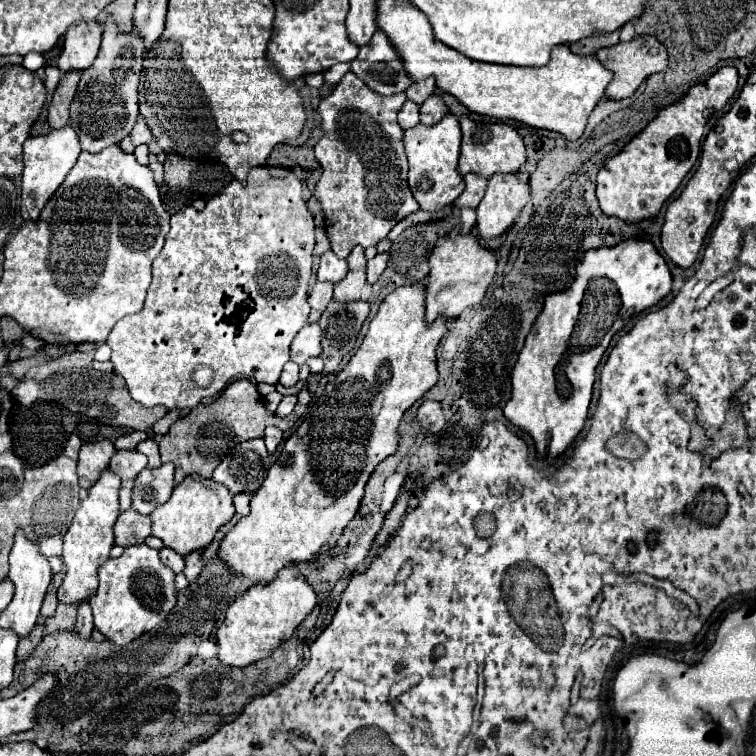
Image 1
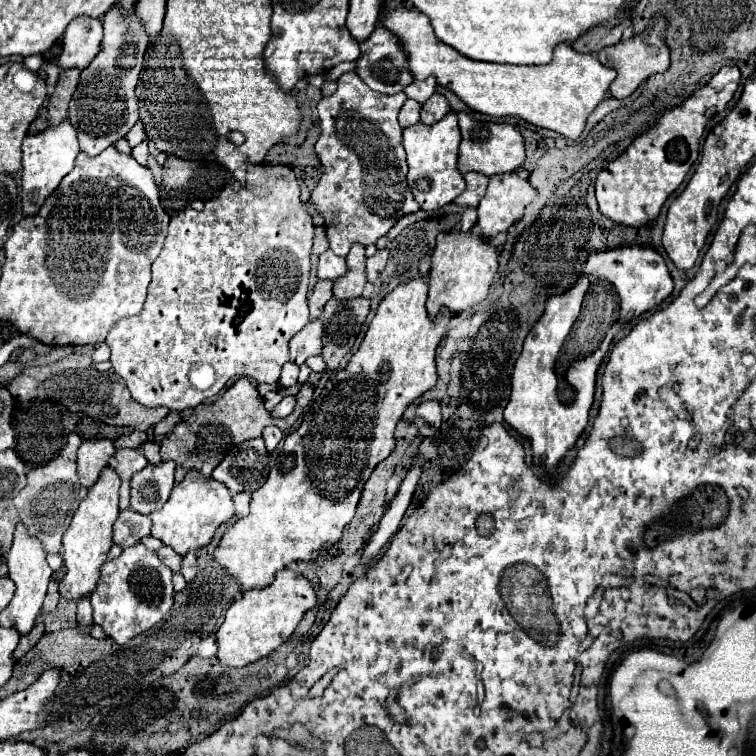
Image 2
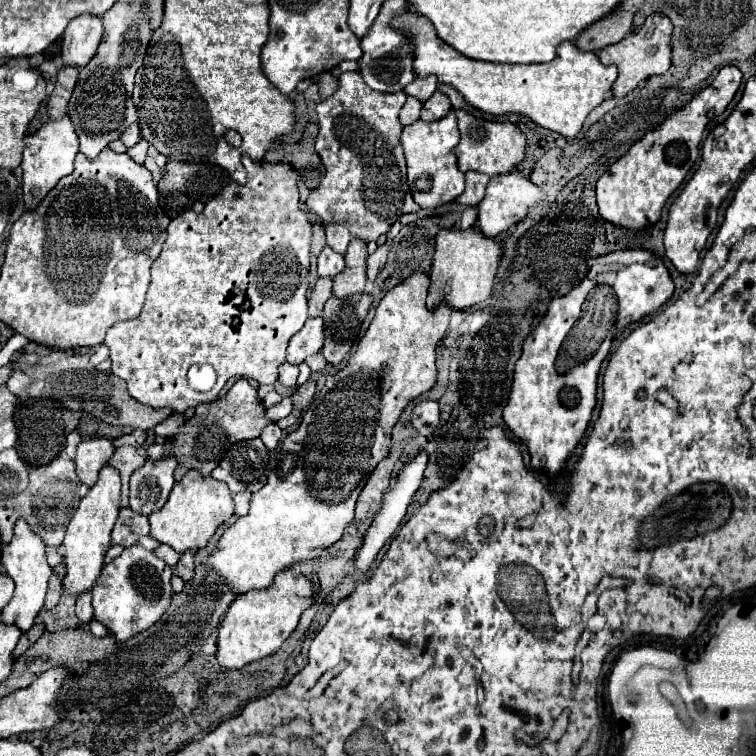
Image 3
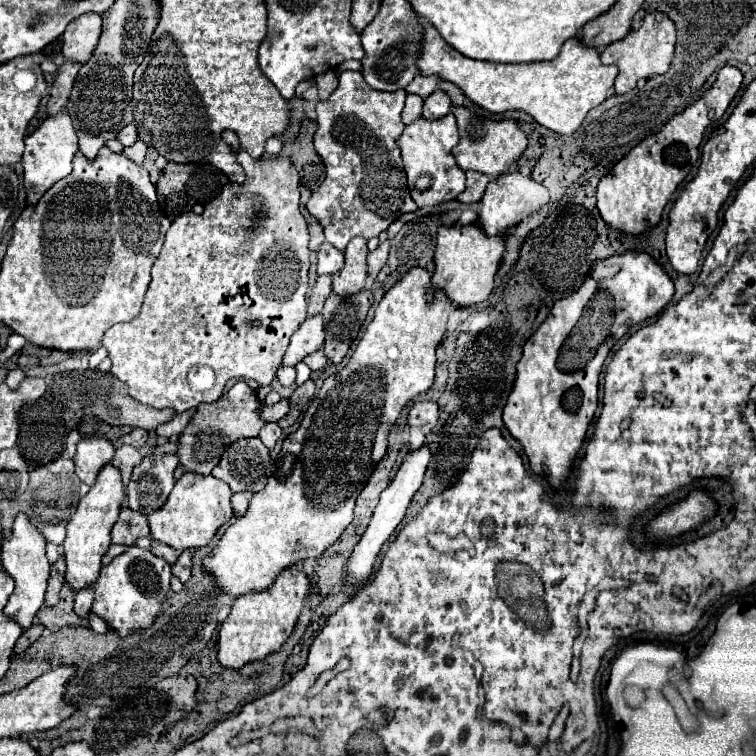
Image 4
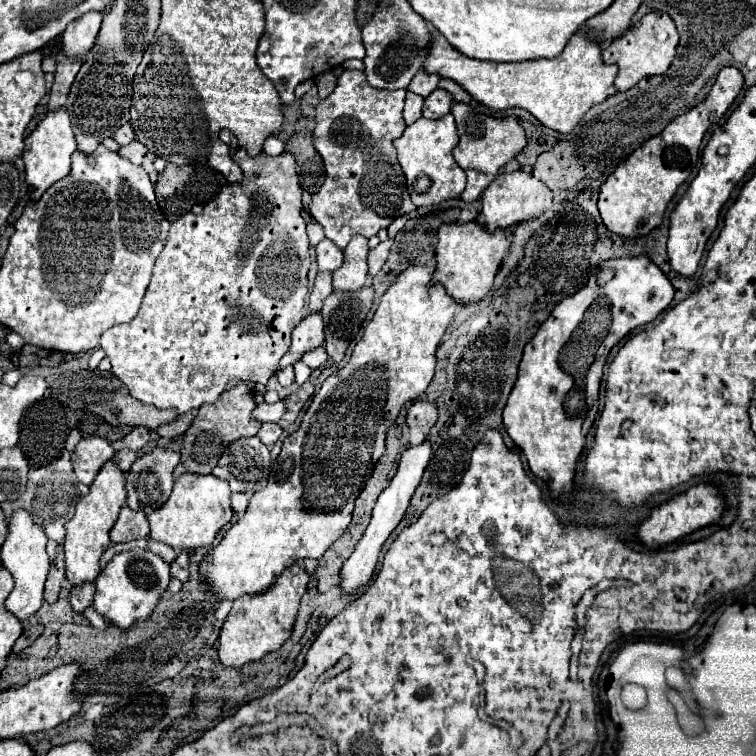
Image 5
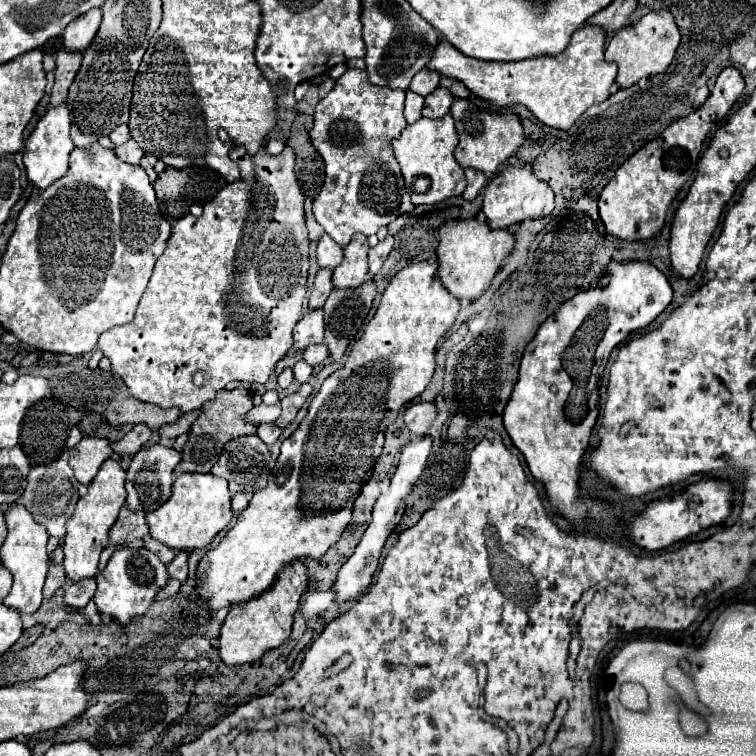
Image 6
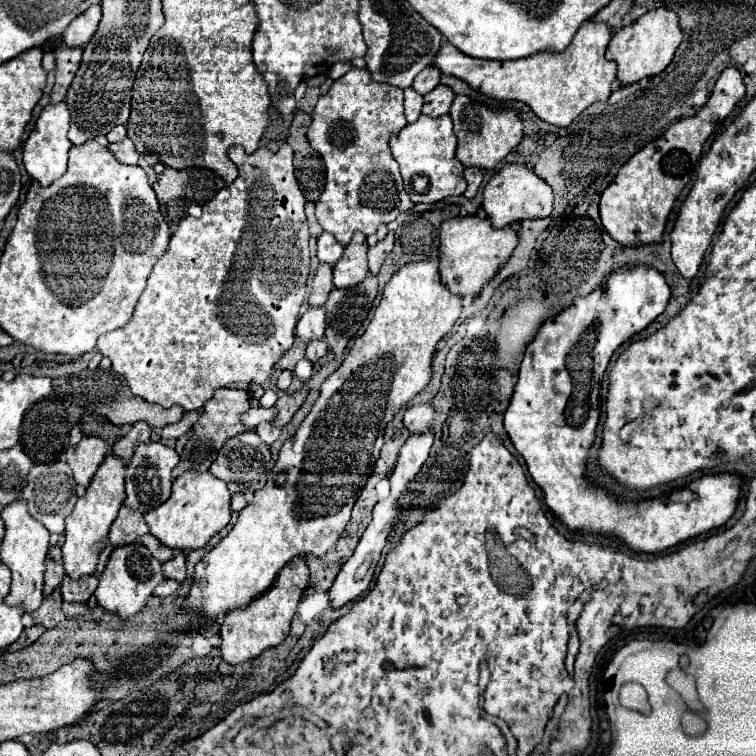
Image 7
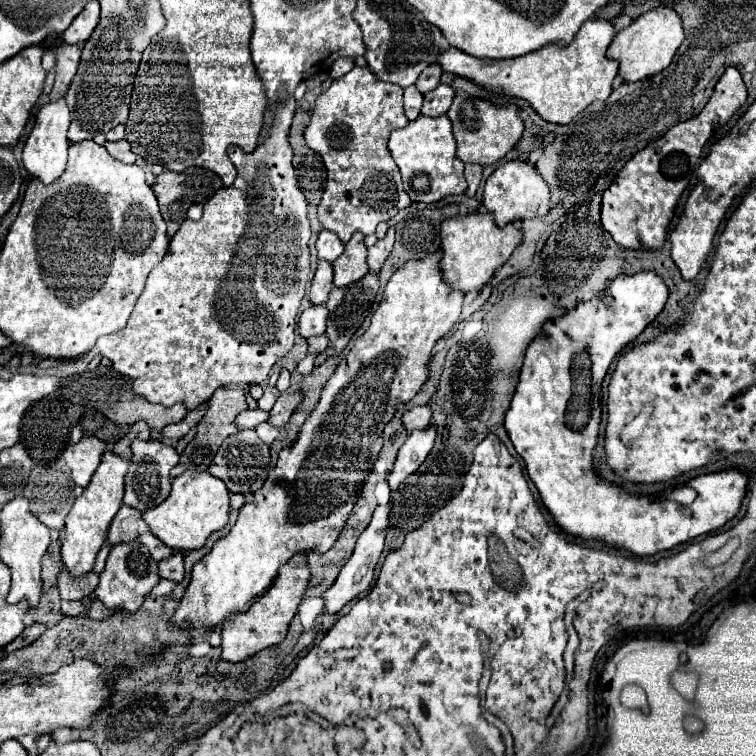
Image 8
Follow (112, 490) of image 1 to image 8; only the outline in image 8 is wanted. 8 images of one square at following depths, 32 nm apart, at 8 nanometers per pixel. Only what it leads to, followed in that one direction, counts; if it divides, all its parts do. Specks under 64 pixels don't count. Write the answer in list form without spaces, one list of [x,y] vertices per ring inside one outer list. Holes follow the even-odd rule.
[[[106,452],[104,460],[100,462],[98,470],[94,472],[90,484],[86,486],[84,494],[76,498],[70,514],[66,516],[66,528],[64,528],[64,544],[62,544],[62,562],[66,570],[72,576],[80,576],[86,572],[92,572],[94,560],[102,544],[106,542],[108,526],[114,520],[118,508],[122,506],[124,498],[124,476],[126,476],[128,462],[122,460],[114,452]]]

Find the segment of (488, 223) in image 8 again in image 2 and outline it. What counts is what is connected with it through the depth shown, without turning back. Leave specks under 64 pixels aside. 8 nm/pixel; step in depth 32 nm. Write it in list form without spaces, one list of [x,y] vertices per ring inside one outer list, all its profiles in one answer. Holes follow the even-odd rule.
[[[442,232],[432,252],[432,268],[428,274],[428,316],[434,318],[442,308],[460,314],[488,296],[488,288],[498,270],[498,250],[474,232]]]

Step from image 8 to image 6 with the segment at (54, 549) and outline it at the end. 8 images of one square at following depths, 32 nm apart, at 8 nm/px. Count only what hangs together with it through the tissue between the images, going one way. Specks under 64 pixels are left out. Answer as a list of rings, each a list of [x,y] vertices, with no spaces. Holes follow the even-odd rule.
[[[60,546],[54,550],[52,558],[50,558],[50,570],[46,576],[46,584],[44,584],[44,598],[52,600],[52,596],[66,584],[66,574],[64,574],[64,566],[62,566],[62,550]]]

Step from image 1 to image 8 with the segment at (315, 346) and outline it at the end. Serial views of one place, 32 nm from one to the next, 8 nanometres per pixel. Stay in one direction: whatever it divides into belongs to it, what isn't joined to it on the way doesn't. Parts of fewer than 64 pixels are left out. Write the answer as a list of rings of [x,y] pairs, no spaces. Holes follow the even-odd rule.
[[[310,306],[302,312],[300,324],[298,324],[298,334],[304,338],[310,336],[322,336],[326,330],[326,316],[328,310],[324,306]]]

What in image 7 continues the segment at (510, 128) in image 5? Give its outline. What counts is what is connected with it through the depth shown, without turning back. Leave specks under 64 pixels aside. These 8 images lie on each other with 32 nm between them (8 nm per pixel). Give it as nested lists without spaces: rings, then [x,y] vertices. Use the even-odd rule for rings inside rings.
[[[456,96],[450,108],[450,116],[454,120],[454,132],[458,136],[456,158],[464,166],[494,170],[522,142],[522,120],[514,110],[490,110],[482,104],[474,104],[468,96]]]

